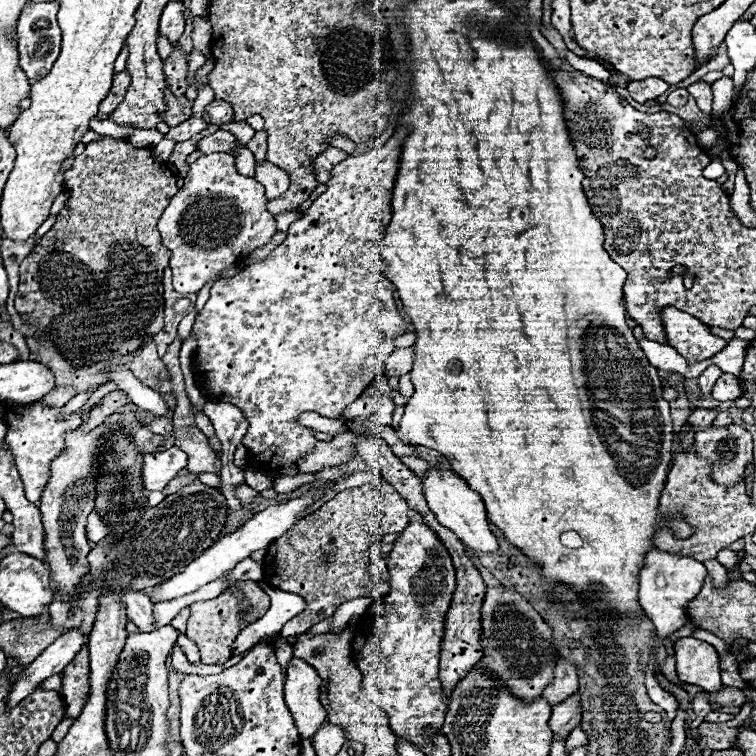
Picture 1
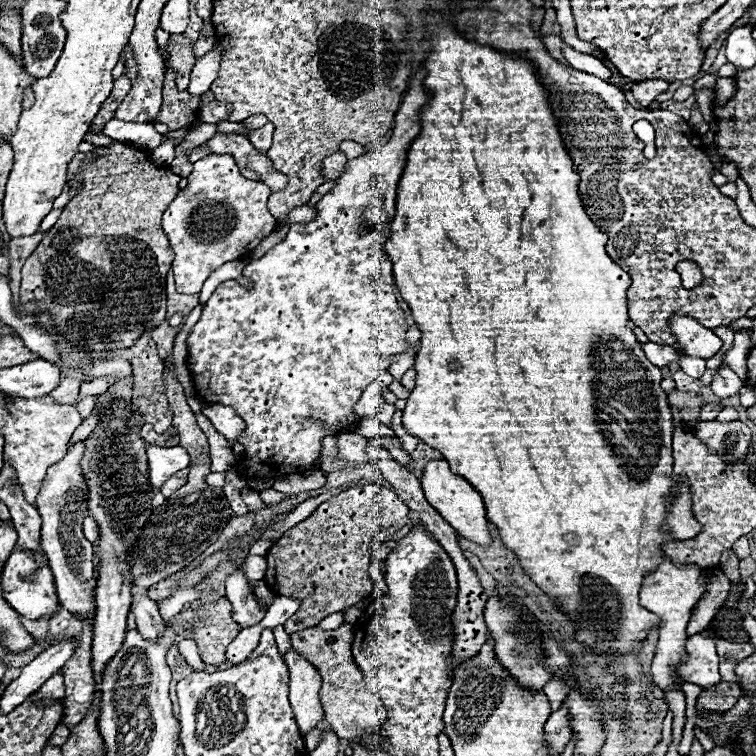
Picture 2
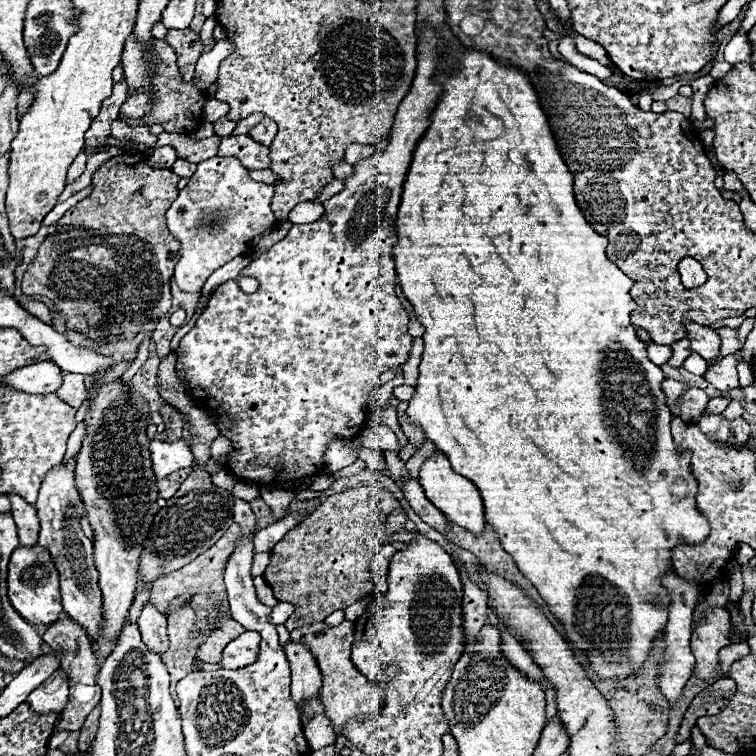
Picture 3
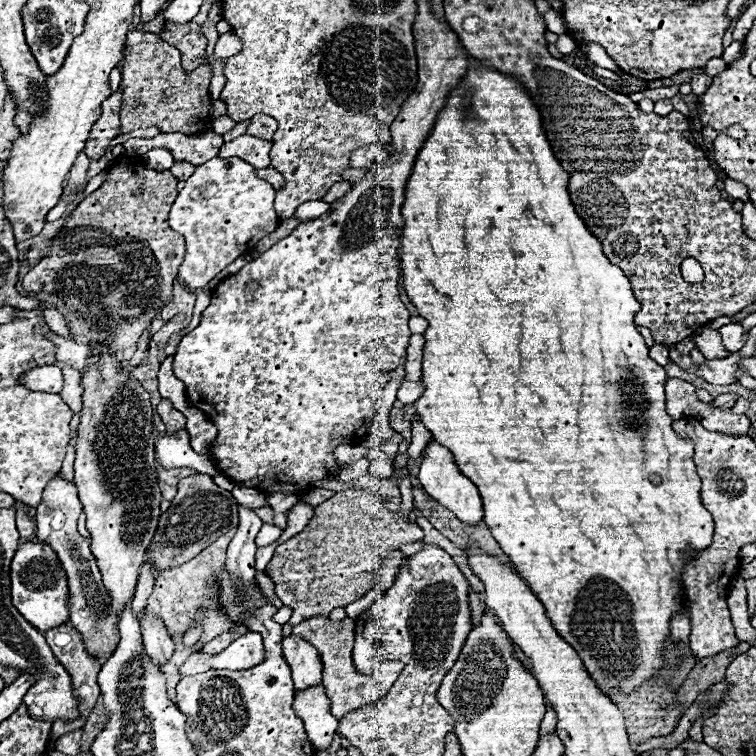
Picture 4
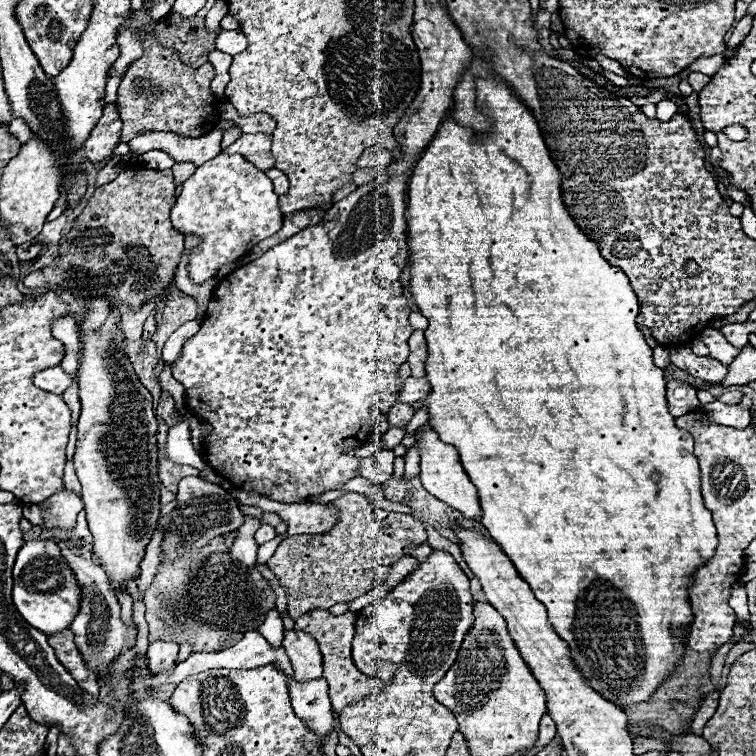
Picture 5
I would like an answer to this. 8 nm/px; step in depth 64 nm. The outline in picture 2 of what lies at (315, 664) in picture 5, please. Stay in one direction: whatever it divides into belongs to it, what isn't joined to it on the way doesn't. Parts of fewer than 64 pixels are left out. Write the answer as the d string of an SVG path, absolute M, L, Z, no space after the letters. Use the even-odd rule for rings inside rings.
M288 650L284 656L286 666L290 670L290 684L288 684L288 700L296 714L296 722L302 734L308 734L324 720L324 712L318 700L318 692L322 686L322 678L318 670L294 650Z

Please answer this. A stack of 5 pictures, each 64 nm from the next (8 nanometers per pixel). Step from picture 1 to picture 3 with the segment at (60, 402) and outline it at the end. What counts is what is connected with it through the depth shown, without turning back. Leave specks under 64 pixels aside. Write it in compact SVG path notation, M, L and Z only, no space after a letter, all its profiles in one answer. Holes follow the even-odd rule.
M64 374L64 382L54 394L60 400L64 400L66 404L80 408L80 404L88 398L88 392L84 390L84 376L82 374Z

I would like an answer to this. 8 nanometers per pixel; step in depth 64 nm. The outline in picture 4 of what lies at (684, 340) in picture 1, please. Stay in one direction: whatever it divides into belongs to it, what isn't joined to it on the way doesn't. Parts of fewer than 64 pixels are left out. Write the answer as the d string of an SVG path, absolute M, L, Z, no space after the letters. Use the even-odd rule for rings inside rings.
M696 328L692 334L694 346L704 354L706 360L714 360L714 358L726 358L730 352L724 350L720 334L712 328Z

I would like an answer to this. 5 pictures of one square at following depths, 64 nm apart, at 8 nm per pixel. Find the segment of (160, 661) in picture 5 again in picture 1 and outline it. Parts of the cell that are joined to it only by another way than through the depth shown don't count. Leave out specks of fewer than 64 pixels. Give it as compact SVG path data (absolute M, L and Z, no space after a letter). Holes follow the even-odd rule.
M128 590L124 596L122 596L122 604L128 612L128 620L132 620L140 632L150 632L154 630L152 628L152 622L154 622L154 616L152 616L152 602L148 600L148 596L144 592L134 592L134 590Z

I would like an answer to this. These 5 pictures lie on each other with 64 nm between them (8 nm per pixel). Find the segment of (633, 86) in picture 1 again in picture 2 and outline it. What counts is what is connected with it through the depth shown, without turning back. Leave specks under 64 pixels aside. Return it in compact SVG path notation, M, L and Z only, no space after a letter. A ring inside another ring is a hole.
M652 78L652 80L644 80L644 82L636 82L630 90L634 94L634 98L642 104L642 106L648 106L658 94L666 92L668 90L668 82L664 80L658 80L658 78Z

